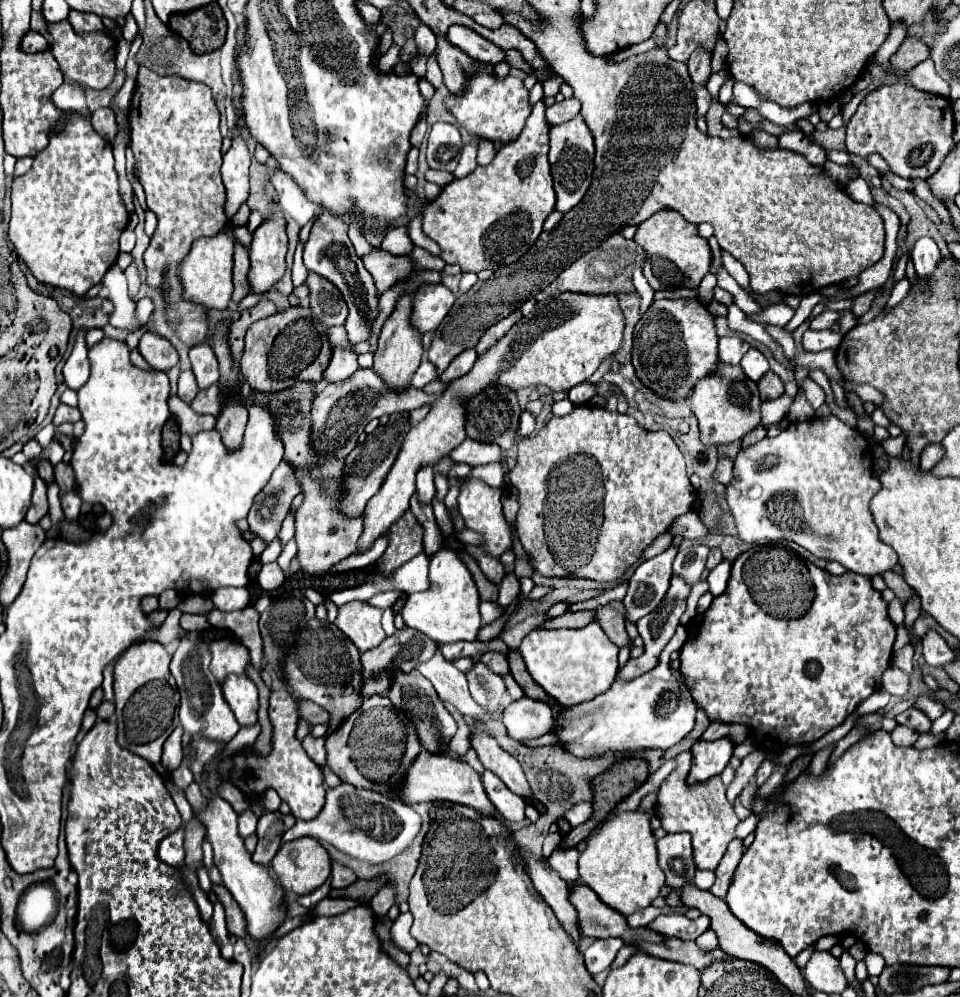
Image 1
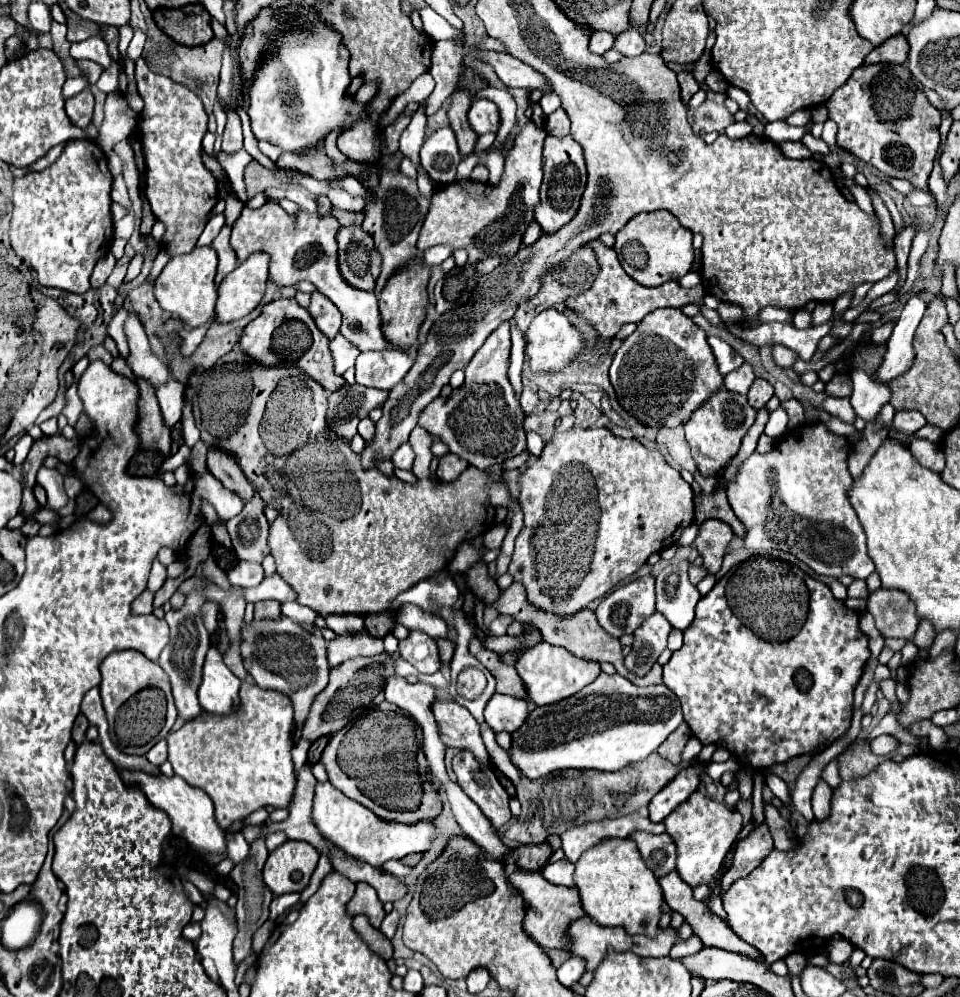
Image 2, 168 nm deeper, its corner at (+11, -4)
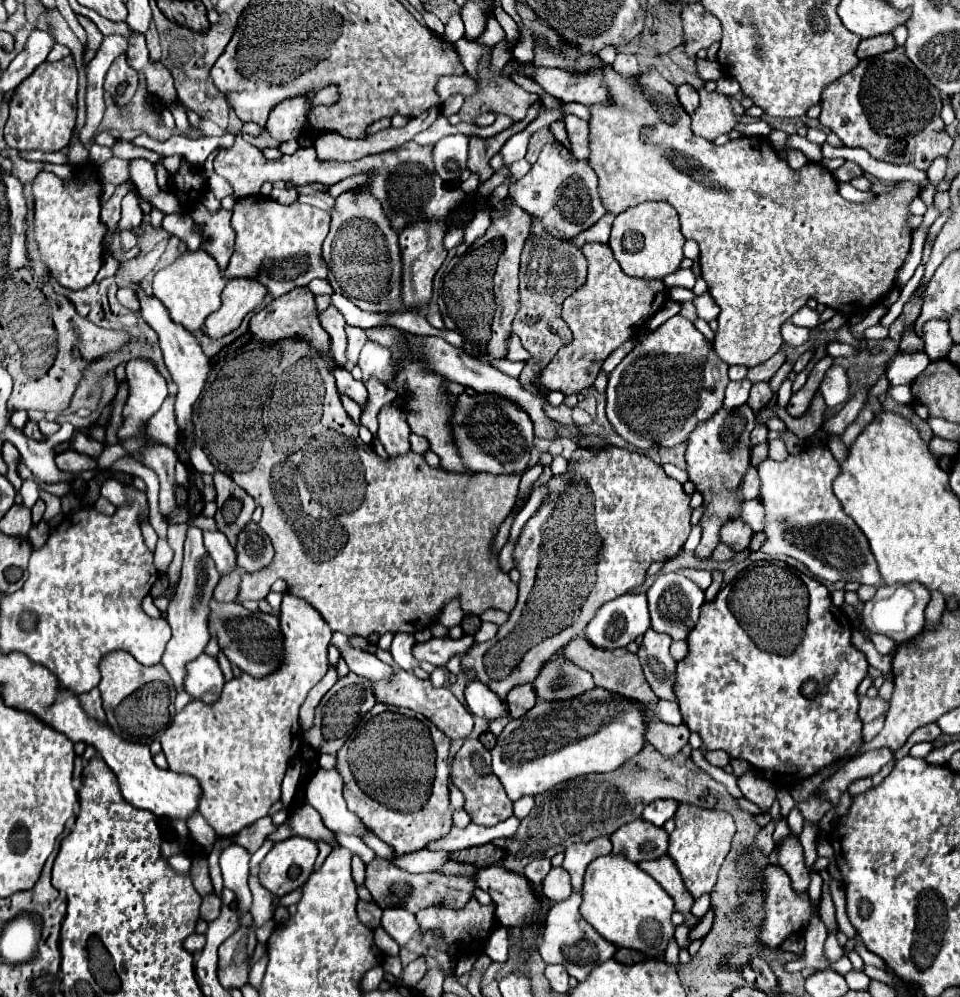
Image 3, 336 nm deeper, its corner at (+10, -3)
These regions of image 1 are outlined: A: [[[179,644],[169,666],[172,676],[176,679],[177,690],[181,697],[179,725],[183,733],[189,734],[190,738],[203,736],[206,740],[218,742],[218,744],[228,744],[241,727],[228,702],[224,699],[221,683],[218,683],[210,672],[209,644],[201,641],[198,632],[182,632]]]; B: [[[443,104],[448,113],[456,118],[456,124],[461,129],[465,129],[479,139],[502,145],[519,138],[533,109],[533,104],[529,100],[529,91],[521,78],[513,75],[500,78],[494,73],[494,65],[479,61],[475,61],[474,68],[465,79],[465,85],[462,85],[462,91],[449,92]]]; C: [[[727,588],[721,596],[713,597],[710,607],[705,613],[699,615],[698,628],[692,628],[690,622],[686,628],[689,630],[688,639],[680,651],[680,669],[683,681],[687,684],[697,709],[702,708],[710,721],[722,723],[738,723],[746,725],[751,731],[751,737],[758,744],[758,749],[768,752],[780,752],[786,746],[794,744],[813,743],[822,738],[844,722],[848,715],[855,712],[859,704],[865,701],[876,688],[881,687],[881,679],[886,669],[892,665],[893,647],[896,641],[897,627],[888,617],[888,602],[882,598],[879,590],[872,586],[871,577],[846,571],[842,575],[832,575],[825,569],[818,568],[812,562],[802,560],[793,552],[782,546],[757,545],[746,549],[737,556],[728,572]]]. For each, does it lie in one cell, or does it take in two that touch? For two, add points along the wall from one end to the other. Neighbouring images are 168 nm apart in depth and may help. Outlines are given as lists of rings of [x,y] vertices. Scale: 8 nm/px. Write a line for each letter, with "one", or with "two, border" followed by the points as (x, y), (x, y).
A: one
B: one
C: one

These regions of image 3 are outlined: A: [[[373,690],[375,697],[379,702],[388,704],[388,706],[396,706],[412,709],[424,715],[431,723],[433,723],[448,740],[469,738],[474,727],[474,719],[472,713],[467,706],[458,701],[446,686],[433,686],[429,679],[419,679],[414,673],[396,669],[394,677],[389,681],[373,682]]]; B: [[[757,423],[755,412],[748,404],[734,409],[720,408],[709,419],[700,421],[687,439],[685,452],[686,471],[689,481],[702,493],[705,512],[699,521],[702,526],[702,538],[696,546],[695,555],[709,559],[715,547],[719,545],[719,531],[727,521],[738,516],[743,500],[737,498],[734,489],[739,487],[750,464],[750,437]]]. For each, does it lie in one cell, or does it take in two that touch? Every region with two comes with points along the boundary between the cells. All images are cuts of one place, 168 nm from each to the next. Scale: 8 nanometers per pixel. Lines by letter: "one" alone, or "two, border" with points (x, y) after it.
A: one
B: one

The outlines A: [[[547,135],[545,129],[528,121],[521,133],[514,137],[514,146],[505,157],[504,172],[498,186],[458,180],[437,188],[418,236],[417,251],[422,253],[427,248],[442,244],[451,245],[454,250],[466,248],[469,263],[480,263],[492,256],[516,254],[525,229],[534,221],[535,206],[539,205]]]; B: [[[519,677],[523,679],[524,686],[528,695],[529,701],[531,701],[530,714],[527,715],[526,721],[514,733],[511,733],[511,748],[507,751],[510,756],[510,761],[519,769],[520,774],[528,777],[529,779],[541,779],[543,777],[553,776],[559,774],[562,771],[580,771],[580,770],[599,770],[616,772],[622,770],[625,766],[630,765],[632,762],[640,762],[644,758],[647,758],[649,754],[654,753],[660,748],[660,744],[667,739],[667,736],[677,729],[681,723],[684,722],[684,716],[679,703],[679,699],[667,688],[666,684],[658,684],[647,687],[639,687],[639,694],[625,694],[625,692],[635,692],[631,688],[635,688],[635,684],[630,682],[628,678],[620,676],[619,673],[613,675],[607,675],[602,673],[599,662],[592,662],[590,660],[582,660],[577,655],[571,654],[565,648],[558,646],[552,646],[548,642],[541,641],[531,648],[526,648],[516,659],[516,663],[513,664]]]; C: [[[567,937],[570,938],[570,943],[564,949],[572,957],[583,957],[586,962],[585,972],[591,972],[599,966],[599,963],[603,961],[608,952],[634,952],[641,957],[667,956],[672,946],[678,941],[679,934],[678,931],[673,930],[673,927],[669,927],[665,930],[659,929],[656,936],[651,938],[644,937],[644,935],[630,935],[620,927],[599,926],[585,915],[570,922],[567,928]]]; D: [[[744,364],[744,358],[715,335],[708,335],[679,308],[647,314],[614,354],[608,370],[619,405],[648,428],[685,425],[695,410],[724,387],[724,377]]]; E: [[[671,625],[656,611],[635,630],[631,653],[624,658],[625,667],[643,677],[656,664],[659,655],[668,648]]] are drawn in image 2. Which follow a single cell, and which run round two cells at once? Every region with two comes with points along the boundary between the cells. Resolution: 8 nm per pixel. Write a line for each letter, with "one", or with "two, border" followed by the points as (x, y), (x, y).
A: one
B: two, border (602, 673), (568, 697), (549, 704), (533, 705)
C: one
D: two, border (708, 335), (706, 337), (707, 343), (716, 361), (718, 372), (723, 377)
E: one

